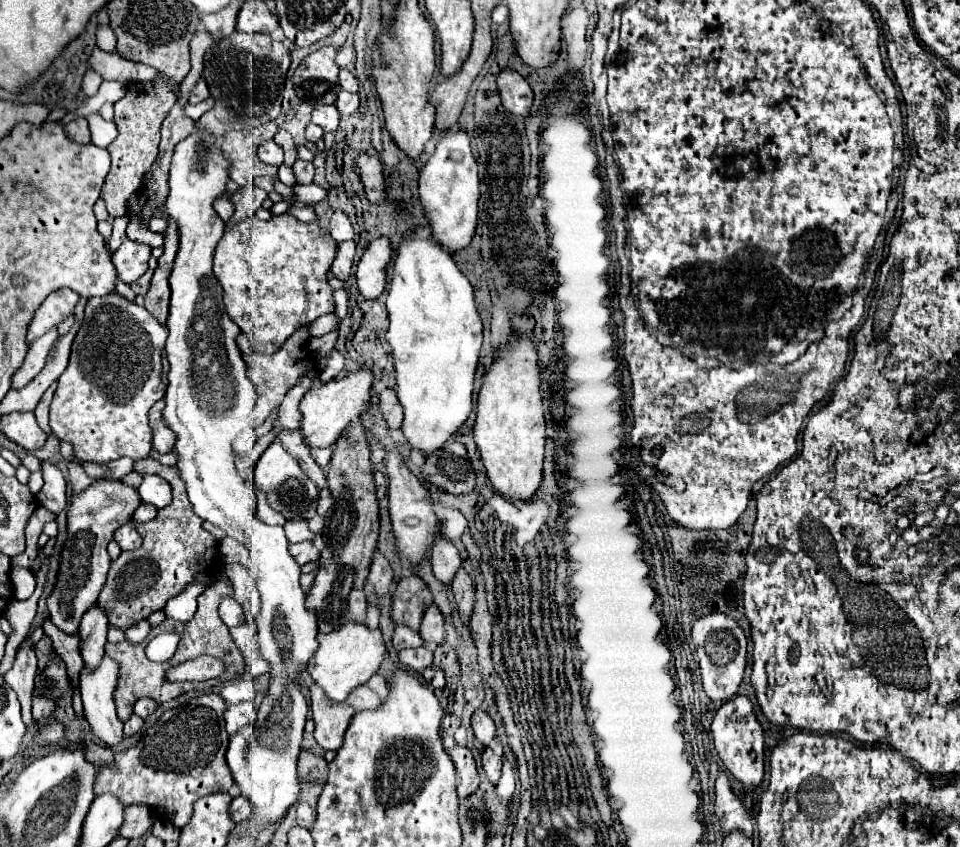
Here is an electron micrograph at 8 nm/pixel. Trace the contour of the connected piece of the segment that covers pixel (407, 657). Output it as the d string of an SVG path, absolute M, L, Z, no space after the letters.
M425 645L417 649L403 649L399 651L399 659L405 667L421 673L425 667L433 665L433 651L429 651Z

